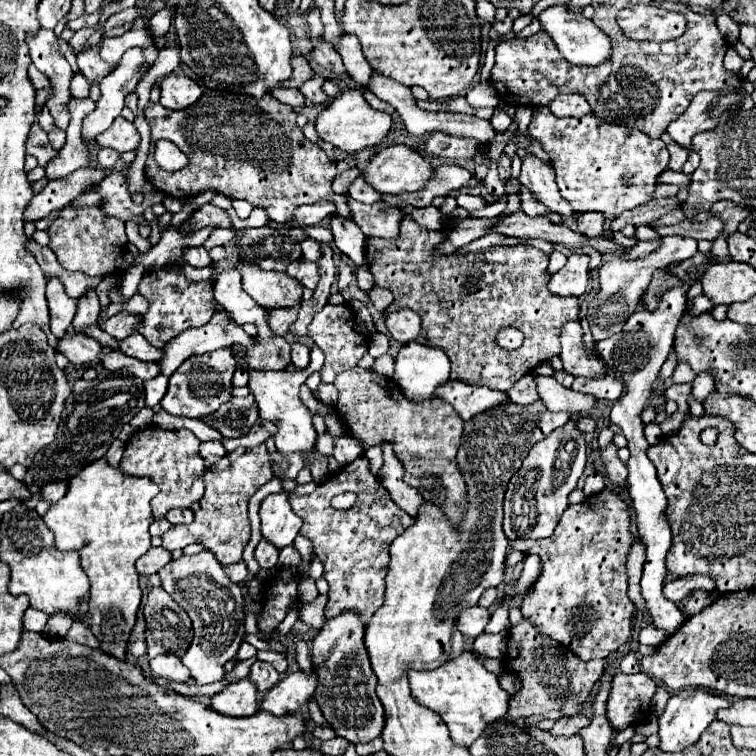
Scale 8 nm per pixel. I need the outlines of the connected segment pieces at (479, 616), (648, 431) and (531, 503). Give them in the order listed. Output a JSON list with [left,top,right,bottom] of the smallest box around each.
[[457,607,489,637],[644,422,662,446],[503,421,585,541]]

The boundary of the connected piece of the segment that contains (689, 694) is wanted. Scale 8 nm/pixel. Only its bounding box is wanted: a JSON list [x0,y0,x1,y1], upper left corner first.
[659,689,731,751]

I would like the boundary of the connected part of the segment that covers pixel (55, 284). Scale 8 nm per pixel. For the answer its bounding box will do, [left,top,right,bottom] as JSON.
[47,279,77,339]

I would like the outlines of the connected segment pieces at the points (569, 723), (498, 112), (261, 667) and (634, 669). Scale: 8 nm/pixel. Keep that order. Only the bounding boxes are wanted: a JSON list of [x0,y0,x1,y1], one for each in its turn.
[[549,713,589,735],[489,105,511,133],[249,661,279,693],[619,651,641,673]]

